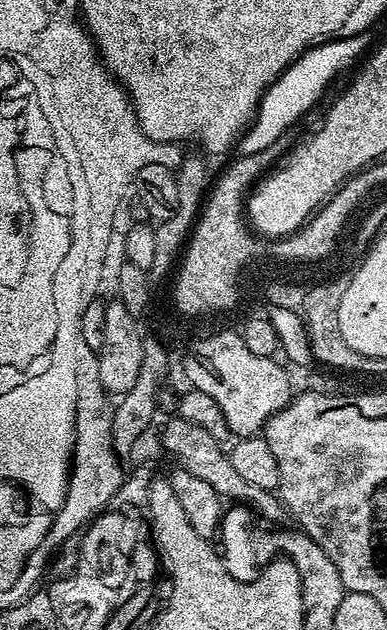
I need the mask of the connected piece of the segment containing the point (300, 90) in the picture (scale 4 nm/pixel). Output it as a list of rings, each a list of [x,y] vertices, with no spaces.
[[[363,31],[357,33],[356,36],[342,36],[318,42],[309,51],[302,52],[301,57],[265,91],[265,97],[257,108],[253,123],[245,129],[235,145],[236,151],[242,156],[259,154],[259,150],[267,150],[267,146],[271,146],[271,142],[275,142],[279,134],[289,132],[296,120],[303,119],[316,106],[317,99],[328,90],[329,83],[356,56],[364,57],[370,51],[369,35],[368,31]]]

